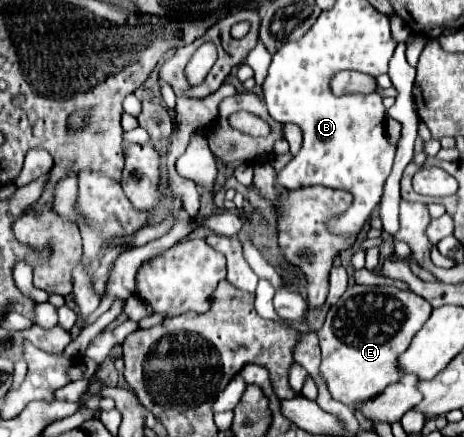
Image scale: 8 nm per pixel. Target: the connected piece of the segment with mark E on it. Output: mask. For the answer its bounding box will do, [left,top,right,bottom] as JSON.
[317,285,433,405]

